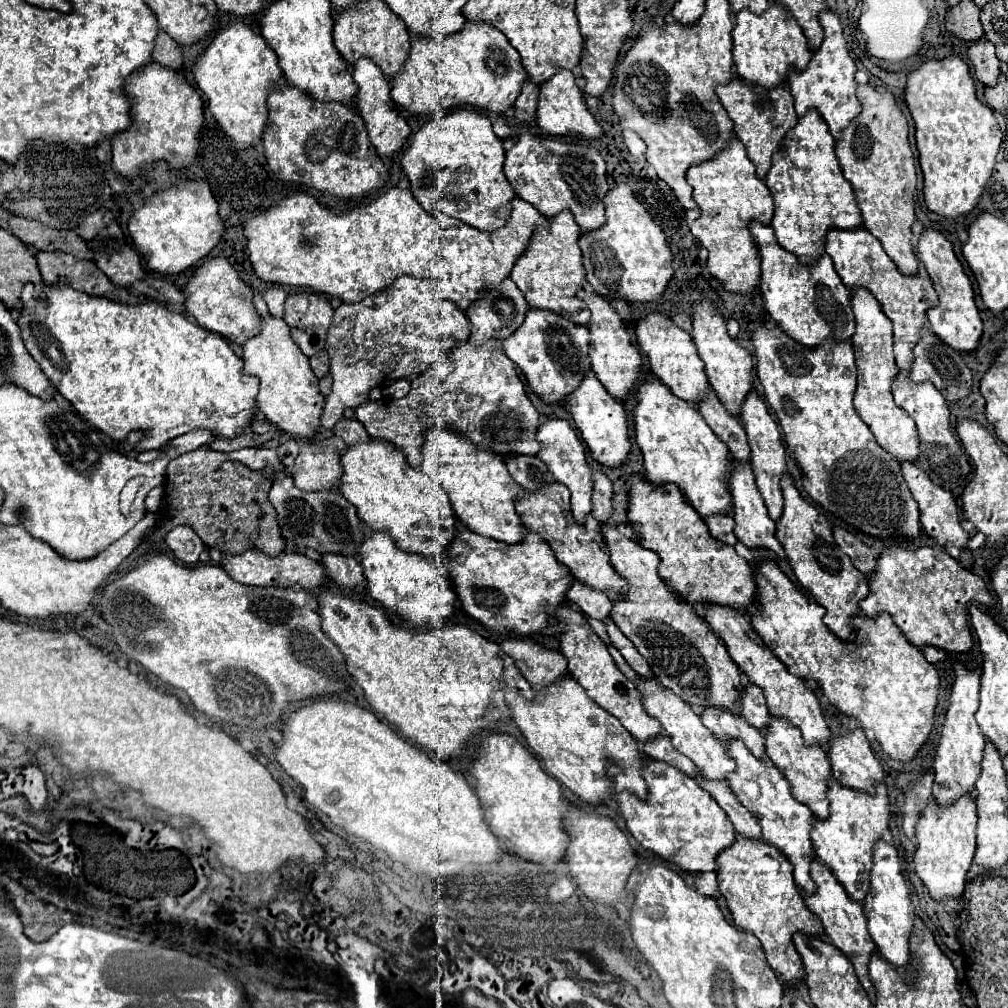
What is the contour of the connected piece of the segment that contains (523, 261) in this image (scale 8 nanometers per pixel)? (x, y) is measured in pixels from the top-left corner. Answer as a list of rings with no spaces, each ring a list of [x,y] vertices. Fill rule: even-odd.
[[[561,211],[559,215],[549,219],[547,227],[537,227],[525,253],[515,261],[511,271],[511,279],[523,291],[529,307],[551,309],[573,323],[587,325],[589,311],[587,305],[577,297],[577,291],[583,287],[585,269],[581,263],[581,249],[577,245],[579,225],[575,223],[571,211]]]

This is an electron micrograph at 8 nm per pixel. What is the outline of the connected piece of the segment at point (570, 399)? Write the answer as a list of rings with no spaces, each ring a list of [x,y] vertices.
[[[591,371],[583,377],[579,387],[565,397],[565,403],[569,407],[569,413],[577,425],[583,441],[589,447],[593,459],[603,465],[609,465],[609,467],[621,465],[627,459],[627,453],[631,449],[629,435],[627,435],[627,417],[625,417],[623,405],[615,397],[609,395],[609,391],[603,387],[603,383],[599,383],[599,379]]]

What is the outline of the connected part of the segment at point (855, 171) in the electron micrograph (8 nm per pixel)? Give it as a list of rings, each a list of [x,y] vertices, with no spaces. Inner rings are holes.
[[[867,83],[857,85],[857,99],[863,107],[861,115],[855,117],[845,129],[843,139],[835,143],[835,155],[841,163],[845,179],[853,185],[861,215],[863,227],[875,235],[885,253],[893,259],[901,273],[915,273],[919,261],[913,253],[911,243],[911,225],[915,221],[915,157],[909,145],[909,123],[899,109],[893,93],[879,93]]]

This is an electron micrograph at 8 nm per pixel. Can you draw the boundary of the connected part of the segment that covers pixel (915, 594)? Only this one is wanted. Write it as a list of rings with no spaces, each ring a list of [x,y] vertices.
[[[889,545],[877,557],[877,567],[869,577],[869,595],[861,599],[859,607],[869,617],[887,611],[915,647],[935,645],[945,651],[965,653],[973,645],[965,613],[971,601],[981,605],[993,603],[985,581],[961,567],[943,547],[921,545],[917,549],[895,549]]]

